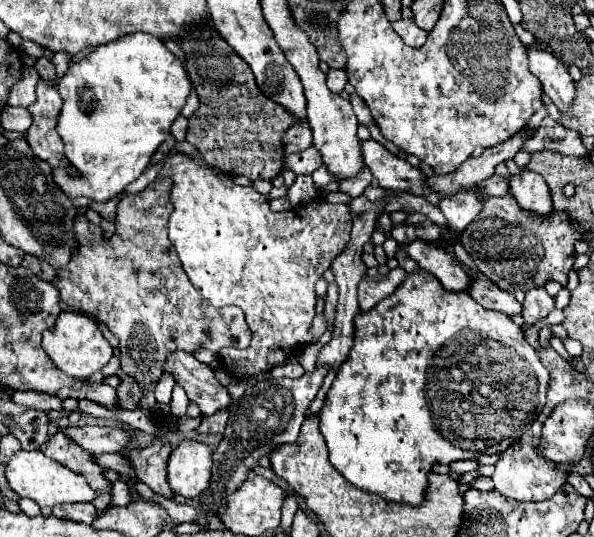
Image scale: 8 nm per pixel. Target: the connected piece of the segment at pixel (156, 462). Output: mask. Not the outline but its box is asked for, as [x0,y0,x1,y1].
[127,441,175,499]

